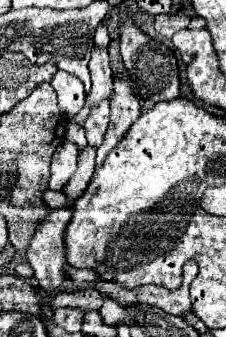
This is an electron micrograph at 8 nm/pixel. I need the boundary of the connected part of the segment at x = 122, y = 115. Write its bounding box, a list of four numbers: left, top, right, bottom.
[95,79,140,172]

